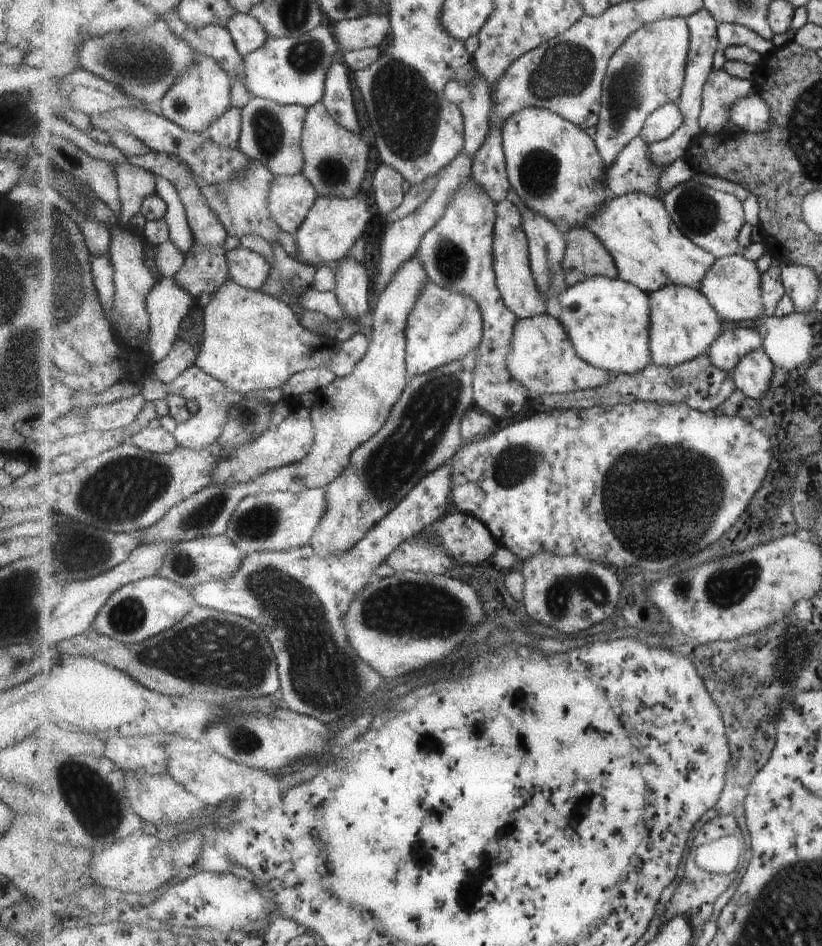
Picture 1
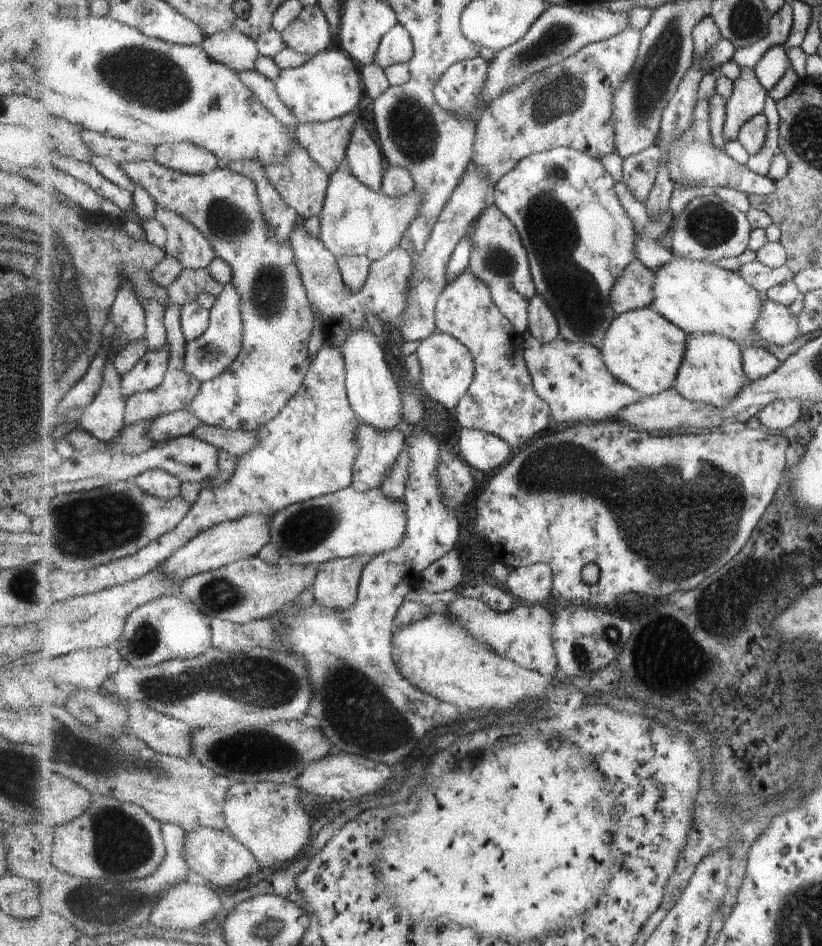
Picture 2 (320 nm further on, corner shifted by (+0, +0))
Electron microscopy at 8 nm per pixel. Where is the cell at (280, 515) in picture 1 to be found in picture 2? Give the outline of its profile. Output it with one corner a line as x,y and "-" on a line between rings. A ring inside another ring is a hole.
352,487
307,502
295,502
271,515
271,544
283,559
300,566
323,565
335,558
377,556
399,548
407,533
407,508
393,502
382,490
367,492

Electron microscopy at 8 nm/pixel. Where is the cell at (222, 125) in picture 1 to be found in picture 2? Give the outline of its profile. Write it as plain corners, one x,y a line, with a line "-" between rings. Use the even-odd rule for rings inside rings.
157,160
131,162
121,165
134,184
139,184
149,192
156,208
167,208
175,214
181,214
185,220
195,224
203,232
218,258
223,258
233,268
232,282
242,295
243,319
245,320
245,338
242,354
219,376
210,382
201,383
199,394
193,398
191,406
185,411
195,414
199,420
211,426
221,426
225,430
245,430
257,433
257,430
275,420
283,406
302,389
313,360
309,358
309,340
313,336
315,320
310,299
303,286
302,275
295,264
295,254
289,241
279,242
275,230
271,230
261,204
258,187
251,175
232,170
229,166
211,170
207,174
183,174
169,166
163,166

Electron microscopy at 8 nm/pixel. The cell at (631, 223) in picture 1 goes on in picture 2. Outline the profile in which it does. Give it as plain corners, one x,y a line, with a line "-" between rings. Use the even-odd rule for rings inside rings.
674,255
669,264
665,264
661,270
653,272
655,274
655,283
653,286
655,301
651,307
659,314
665,316
670,322
679,326
686,334
723,334
725,338
734,339
736,342
743,342
745,338
753,336
753,342
756,337
754,334
755,324
761,318
763,307
763,294
759,293
753,286
743,279
739,271
720,268
713,262
705,260
694,260
683,256

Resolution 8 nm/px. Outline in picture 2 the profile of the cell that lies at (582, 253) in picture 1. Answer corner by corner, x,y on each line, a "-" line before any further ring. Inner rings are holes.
635,258
634,262
631,262
630,266
623,272
623,276
619,278
618,282
615,282
615,289
611,290
611,303
615,313
625,314
629,310
636,310
637,308
651,307
651,304
655,301
653,286
655,283
655,274
643,262
639,261
639,258

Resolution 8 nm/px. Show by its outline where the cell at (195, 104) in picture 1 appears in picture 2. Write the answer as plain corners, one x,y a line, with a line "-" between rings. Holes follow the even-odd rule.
171,142
156,150
154,160
183,174
207,174
219,166
218,155
195,142

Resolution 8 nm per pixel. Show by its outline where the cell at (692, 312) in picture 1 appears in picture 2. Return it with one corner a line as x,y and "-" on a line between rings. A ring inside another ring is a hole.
687,334
686,358
674,388
685,398
723,408
749,384
742,359
741,348
734,339
725,338
723,334

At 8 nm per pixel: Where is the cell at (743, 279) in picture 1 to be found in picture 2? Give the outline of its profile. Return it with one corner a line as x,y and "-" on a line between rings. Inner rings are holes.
766,294
762,301
761,318
755,324
754,334
765,343
774,343
778,346
795,342
802,335
799,330
799,318
791,314
790,308
773,302

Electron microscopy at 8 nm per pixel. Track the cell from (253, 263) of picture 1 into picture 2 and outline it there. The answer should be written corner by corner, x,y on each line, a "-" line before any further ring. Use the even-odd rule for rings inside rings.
229,282
223,293
218,294
215,306
210,311
210,324
199,340
187,341
185,352
185,374
193,376
199,383
210,382
218,378
242,354
245,338
245,320
243,319
243,298
238,287

